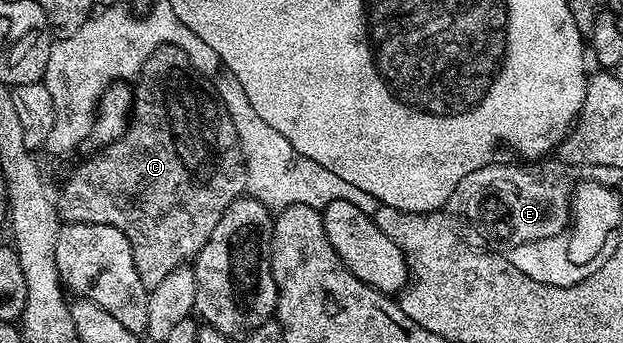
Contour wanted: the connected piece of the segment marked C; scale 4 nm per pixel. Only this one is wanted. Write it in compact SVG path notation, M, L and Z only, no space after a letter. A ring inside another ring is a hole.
M160 45L147 59L145 66L135 81L133 89L133 112L129 119L129 127L125 134L110 145L102 145L96 150L94 157L89 157L85 165L81 165L65 181L61 194L56 194L55 204L57 215L67 225L106 225L123 231L127 243L131 243L131 251L135 259L135 271L139 271L139 279L143 279L146 289L152 291L154 287L163 283L171 271L182 268L184 257L192 258L200 253L207 243L211 231L215 231L215 223L229 210L231 203L246 192L245 184L245 156L241 150L241 140L235 131L235 123L231 123L231 115L227 115L227 107L219 99L214 82L204 73L200 73L191 63L191 59L178 45Z

